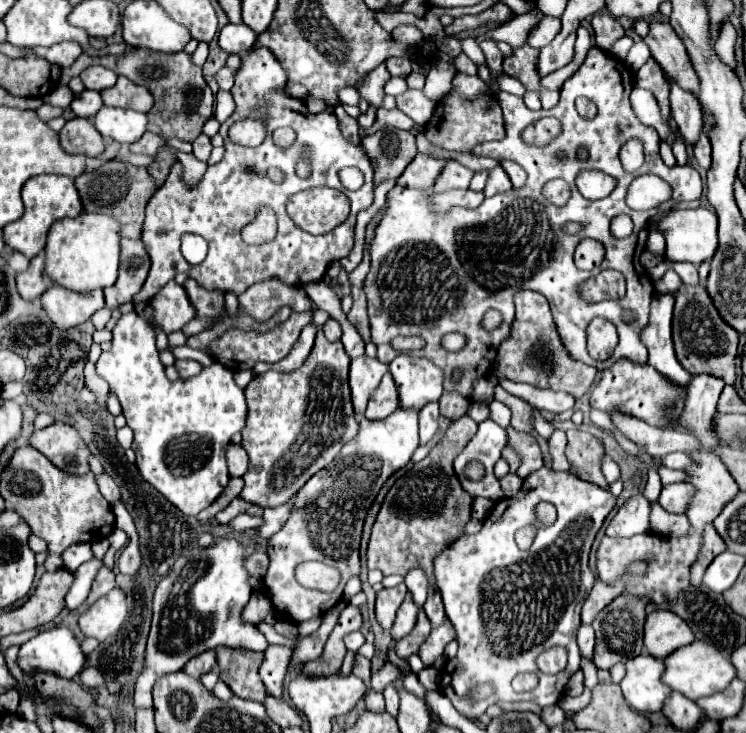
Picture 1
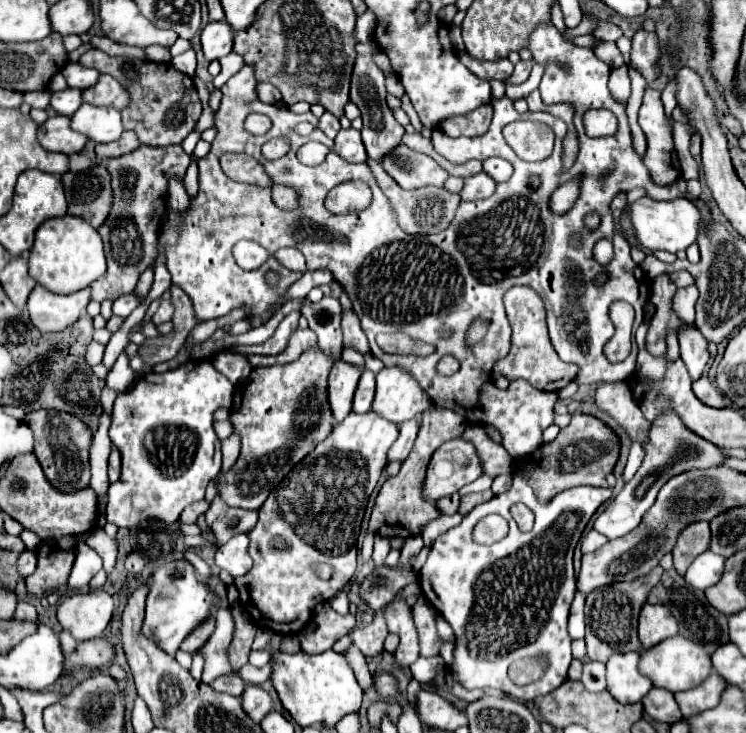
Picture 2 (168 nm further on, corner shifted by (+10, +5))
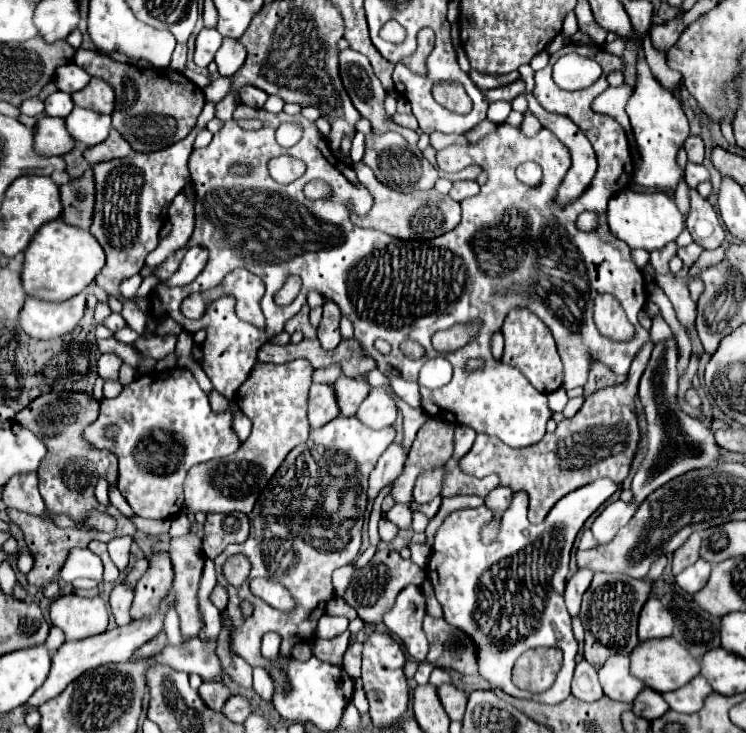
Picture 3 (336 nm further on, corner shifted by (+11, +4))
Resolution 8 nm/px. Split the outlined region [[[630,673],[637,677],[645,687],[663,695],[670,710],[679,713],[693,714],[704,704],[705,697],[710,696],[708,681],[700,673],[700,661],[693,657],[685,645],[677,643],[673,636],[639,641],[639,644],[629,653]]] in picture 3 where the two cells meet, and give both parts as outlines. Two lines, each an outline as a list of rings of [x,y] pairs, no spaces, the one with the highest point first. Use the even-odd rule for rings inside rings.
[[[673,636],[639,641],[639,644],[629,653],[630,673],[637,677],[645,687],[663,695],[664,692],[677,690],[688,684],[700,673],[700,661],[693,657],[685,645],[677,643]]]
[[[699,673],[682,688],[671,692],[664,692],[663,699],[669,705],[670,710],[693,714],[693,712],[698,712],[701,709],[705,697],[710,696],[711,692],[713,692],[713,689],[711,689],[710,684]]]

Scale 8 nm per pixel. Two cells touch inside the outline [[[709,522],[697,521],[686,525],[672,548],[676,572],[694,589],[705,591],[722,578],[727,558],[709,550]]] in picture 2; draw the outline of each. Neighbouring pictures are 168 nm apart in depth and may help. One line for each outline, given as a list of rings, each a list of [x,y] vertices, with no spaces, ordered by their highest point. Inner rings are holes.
[[[700,520],[686,525],[678,535],[671,552],[676,572],[680,576],[684,576],[692,561],[704,551],[709,550],[710,543],[711,529],[709,522]]]
[[[706,550],[688,566],[683,578],[694,589],[705,591],[722,578],[727,558]]]

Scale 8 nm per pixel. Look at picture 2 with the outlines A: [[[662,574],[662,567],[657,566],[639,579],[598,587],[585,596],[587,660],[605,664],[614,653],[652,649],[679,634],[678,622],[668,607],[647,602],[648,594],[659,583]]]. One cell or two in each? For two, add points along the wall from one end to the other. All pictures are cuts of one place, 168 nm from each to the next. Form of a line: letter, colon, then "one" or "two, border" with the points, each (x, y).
A: two, border (647, 602), (639, 611), (636, 627), (637, 637), (643, 649)

